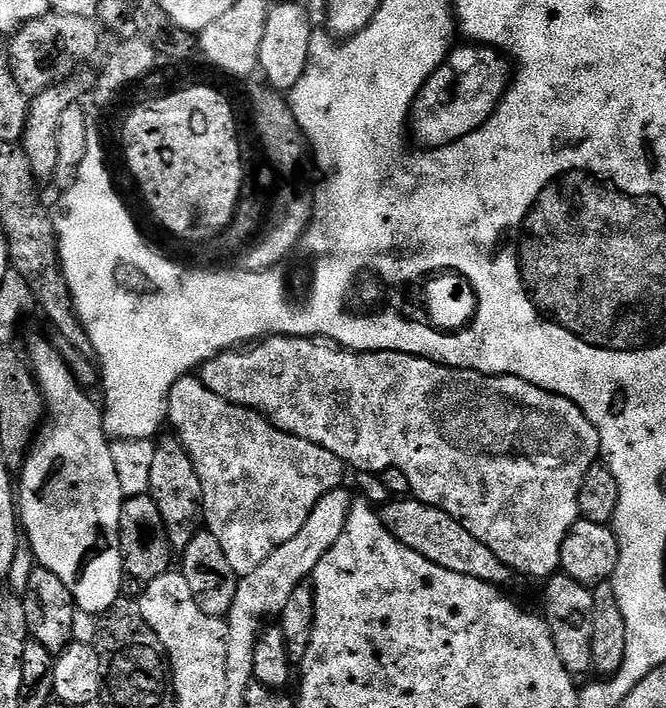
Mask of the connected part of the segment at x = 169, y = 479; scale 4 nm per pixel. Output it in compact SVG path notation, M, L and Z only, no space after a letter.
M168 434L165 440L155 441L147 495L151 496L154 506L158 506L158 514L162 514L162 522L166 526L166 534L173 549L183 550L190 546L190 538L194 538L205 527L202 482L198 482L198 474L194 470L194 462L190 462L190 454L186 454L175 435Z

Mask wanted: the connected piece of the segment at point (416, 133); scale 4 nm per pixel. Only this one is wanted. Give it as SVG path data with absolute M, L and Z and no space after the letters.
M475 42L465 45L465 48L456 46L449 51L443 64L434 70L412 104L410 136L421 149L450 146L481 128L492 117L508 90L514 75L509 57L491 46Z

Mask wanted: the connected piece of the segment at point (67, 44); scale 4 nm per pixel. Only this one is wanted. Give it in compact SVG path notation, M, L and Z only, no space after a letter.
M49 14L29 24L23 24L17 32L11 33L12 40L6 45L8 65L18 82L18 90L26 97L42 94L61 78L67 77L75 64L92 60L100 48L101 25L95 19Z

